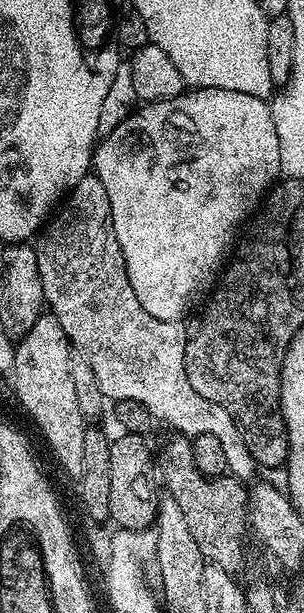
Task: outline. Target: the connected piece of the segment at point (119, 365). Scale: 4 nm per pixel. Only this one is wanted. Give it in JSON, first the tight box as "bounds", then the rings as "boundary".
{"bounds":[35,173,259,481],"boundary":[[[90,173],[66,194],[59,210],[41,228],[35,239],[37,260],[39,261],[39,278],[43,280],[43,293],[48,310],[63,325],[63,333],[67,333],[70,344],[80,354],[89,358],[91,369],[95,369],[95,381],[99,381],[99,389],[109,401],[139,401],[147,405],[158,424],[167,426],[181,437],[196,437],[199,434],[210,434],[219,439],[226,453],[228,474],[238,481],[252,480],[259,468],[251,457],[247,445],[243,445],[243,437],[239,437],[239,429],[235,421],[231,421],[231,413],[195,393],[191,389],[191,381],[187,381],[185,368],[185,333],[186,328],[177,321],[159,321],[159,317],[151,317],[143,305],[139,305],[139,297],[135,297],[135,289],[131,289],[131,281],[127,277],[127,265],[123,257],[123,249],[119,249],[119,241],[115,237],[113,218],[111,217],[111,201],[107,197],[107,189],[103,189],[103,181],[99,181],[96,173]]]}

